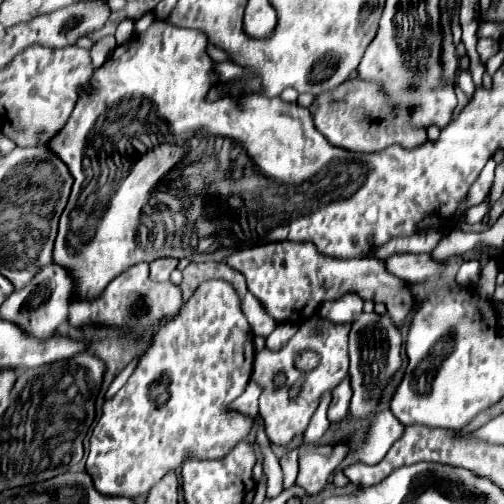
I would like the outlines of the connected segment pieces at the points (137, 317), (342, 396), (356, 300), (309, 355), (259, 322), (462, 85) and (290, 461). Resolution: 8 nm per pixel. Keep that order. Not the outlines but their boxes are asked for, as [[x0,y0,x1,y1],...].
[[69,264,181,330],[327,378,351,424],[319,294,363,322],[297,352,319,370],[243,294,273,334],[455,66,475,100],[279,450,299,488]]

